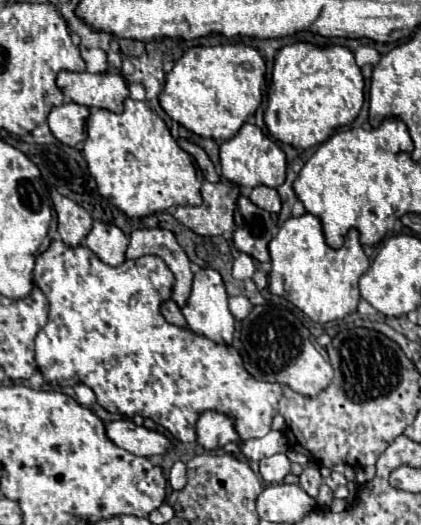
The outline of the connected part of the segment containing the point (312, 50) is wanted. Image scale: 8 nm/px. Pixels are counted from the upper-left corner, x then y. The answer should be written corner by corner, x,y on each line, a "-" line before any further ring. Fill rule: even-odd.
295,42
277,52
267,98
265,124
271,136
295,148
311,148
325,142
337,128
353,124
365,100
363,76
347,46

